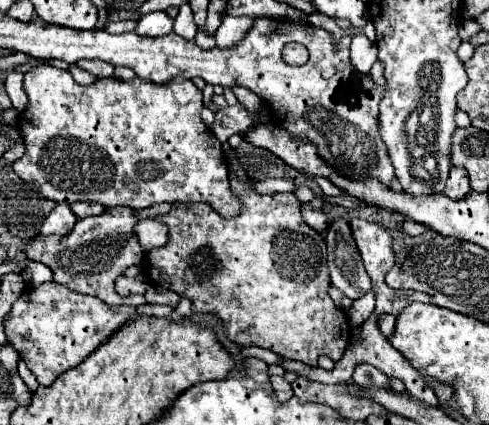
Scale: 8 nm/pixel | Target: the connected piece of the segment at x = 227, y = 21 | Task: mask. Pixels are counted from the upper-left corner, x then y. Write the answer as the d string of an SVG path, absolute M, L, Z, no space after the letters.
M226 15L222 19L222 25L216 31L216 45L224 47L224 49L236 45L238 41L244 39L244 35L252 27L252 23L254 23L252 17L232 17L232 15Z

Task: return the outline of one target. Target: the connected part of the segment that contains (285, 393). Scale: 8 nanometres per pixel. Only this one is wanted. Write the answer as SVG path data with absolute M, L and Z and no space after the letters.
M270 377L270 385L272 385L272 389L274 389L274 393L276 393L276 397L278 397L280 401L288 401L288 399L294 395L290 383L284 381L282 377Z

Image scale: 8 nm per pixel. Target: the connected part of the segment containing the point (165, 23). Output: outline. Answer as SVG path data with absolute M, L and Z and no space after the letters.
M154 11L144 15L138 21L136 33L138 35L146 35L146 37L160 37L160 35L168 35L174 27L174 19L168 17L166 11Z

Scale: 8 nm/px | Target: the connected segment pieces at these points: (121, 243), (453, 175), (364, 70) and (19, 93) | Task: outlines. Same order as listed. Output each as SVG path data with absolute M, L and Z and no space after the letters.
M112 207L104 209L98 217L86 217L74 225L74 229L66 237L32 237L24 249L26 257L46 267L52 267L54 277L68 277L68 287L74 293L94 295L108 305L129 305L137 307L146 303L144 295L133 295L133 298L121 297L114 291L114 281L128 267L138 265L142 261L142 247L132 235L138 219L130 207Z
M462 167L450 169L450 177L446 181L444 195L448 195L450 199L462 199L462 197L470 195L470 183L468 183L468 177Z
M362 33L354 35L352 37L352 45L356 47L350 47L350 55L352 55L352 65L362 73L362 75L368 75L370 73L370 67L374 65L376 61L376 43L368 41Z
M8 73L6 82L4 82L5 90L8 93L8 97L10 97L10 101L12 101L12 105L14 105L14 109L16 109L18 113L22 113L22 111L26 109L26 105L28 105L28 97L26 97L26 93L24 93L22 83L20 81L17 83L13 81L13 74L19 74L17 75L19 77L22 76L20 73Z

